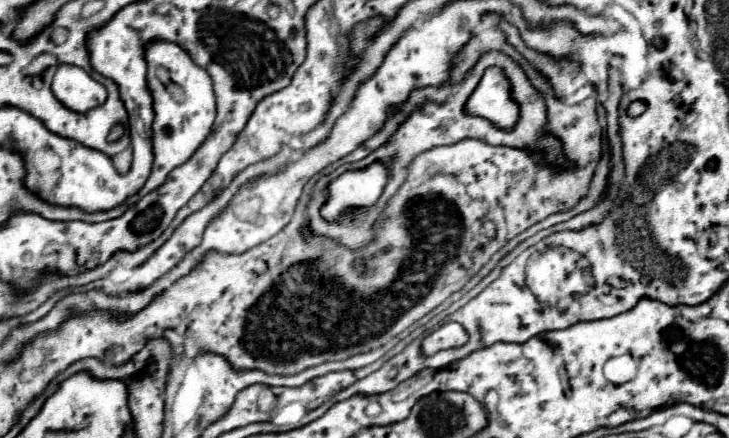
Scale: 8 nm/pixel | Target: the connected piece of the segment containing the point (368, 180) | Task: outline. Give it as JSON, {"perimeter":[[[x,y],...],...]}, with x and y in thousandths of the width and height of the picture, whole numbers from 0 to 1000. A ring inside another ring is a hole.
{"perimeter":[[[513,372],[499,390],[477,390],[453,418],[453,454],[442,473],[442,495],[455,505],[475,473],[513,468],[532,413],[532,390],[524,372]]]}

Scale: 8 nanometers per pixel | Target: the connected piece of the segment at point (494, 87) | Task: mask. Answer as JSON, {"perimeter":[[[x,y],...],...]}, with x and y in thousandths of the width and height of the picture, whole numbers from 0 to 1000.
{"perimeter":[[[672,153],[664,167],[658,194],[639,235],[639,253],[680,281],[680,290],[702,290],[702,281],[708,281],[713,253],[708,253],[708,235],[702,235],[697,217],[697,180],[683,153]]]}

